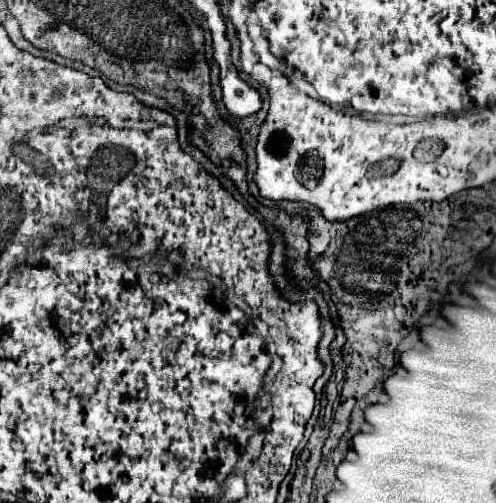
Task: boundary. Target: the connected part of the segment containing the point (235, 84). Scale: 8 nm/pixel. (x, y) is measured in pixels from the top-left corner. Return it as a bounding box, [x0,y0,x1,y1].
[214,45,262,117]

